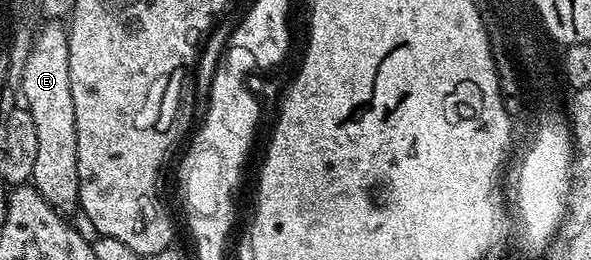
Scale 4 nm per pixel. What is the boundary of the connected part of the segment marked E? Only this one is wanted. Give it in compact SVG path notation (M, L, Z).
M49 20L32 38L32 46L23 68L19 96L24 96L23 104L34 119L34 128L38 134L38 156L34 159L34 171L31 184L58 212L72 215L77 212L80 203L78 187L78 127L74 123L74 95L70 95L70 47L67 28L59 20Z

